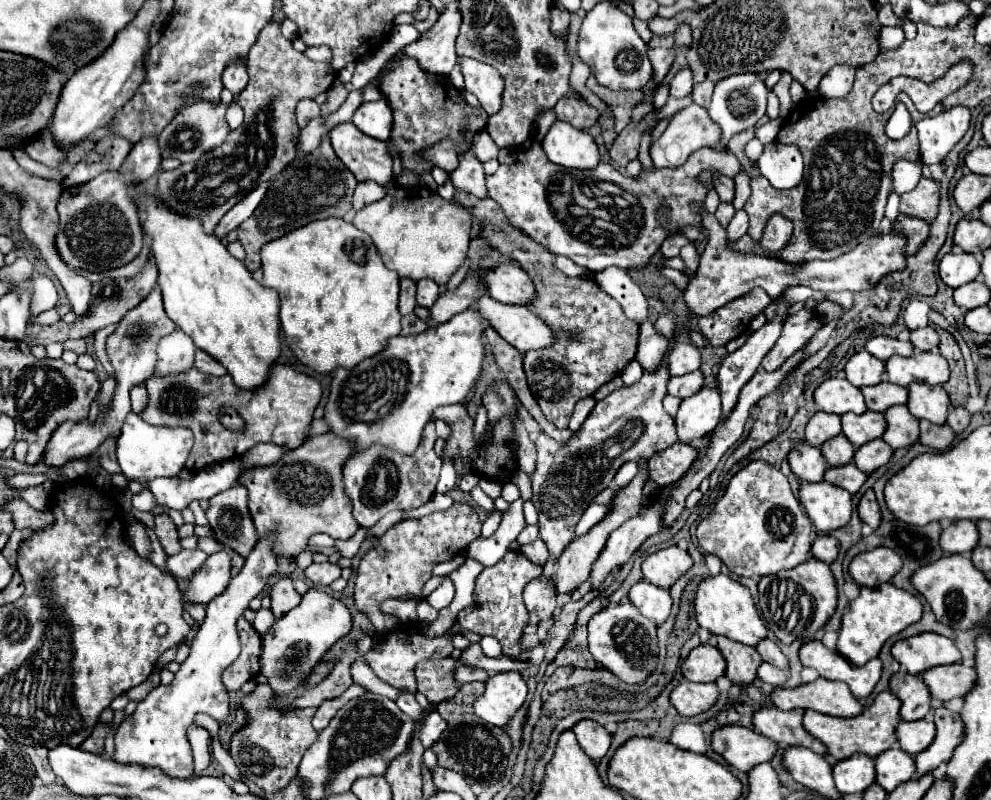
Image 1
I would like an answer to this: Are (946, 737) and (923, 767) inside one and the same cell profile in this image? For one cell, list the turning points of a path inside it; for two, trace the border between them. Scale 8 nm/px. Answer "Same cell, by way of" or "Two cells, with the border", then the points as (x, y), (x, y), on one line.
Same cell, by way of (935, 752)

